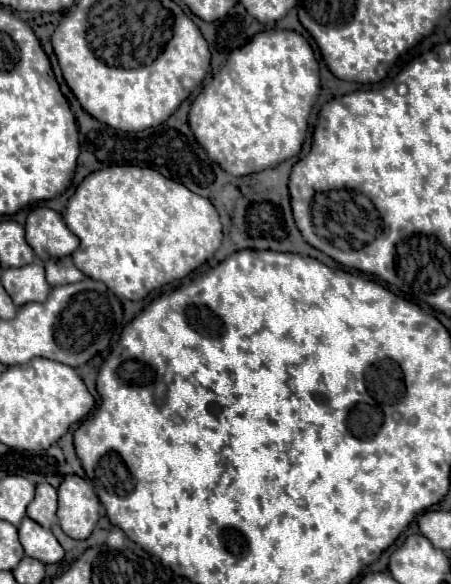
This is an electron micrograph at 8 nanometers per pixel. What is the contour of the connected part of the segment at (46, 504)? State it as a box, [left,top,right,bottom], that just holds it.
[27,484,57,528]

